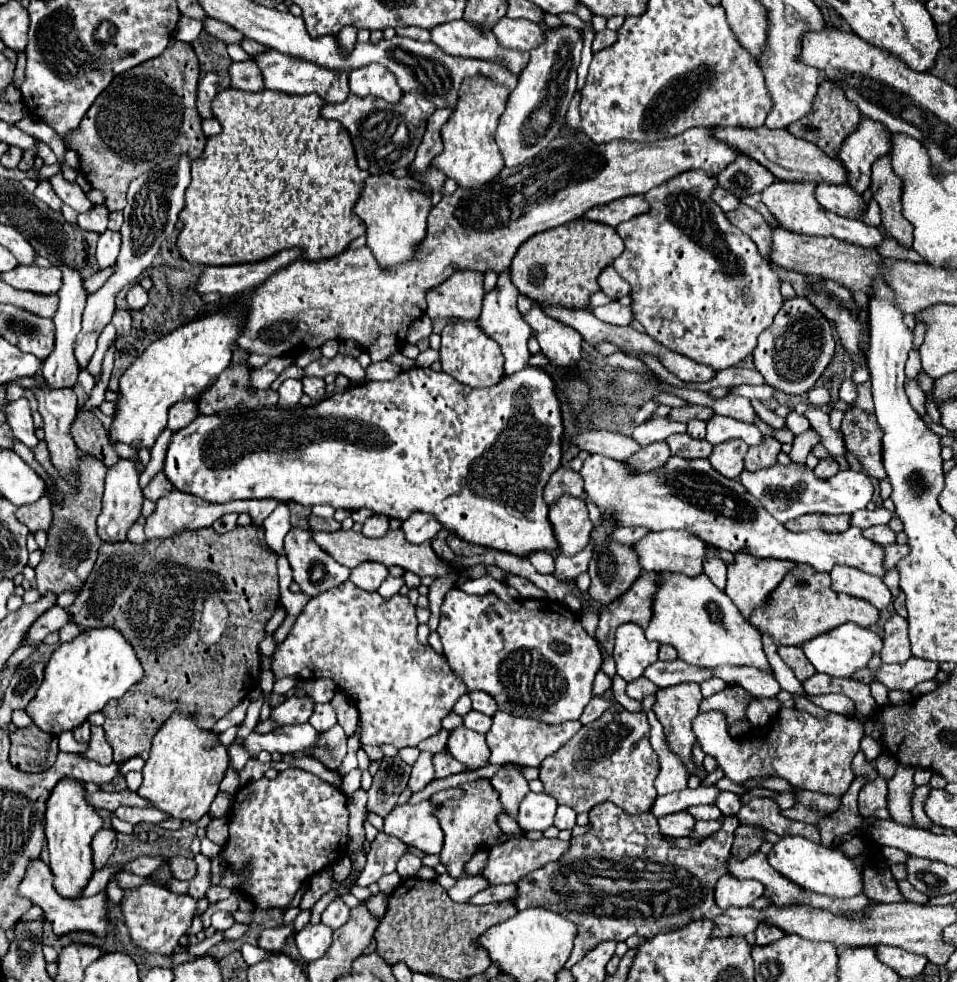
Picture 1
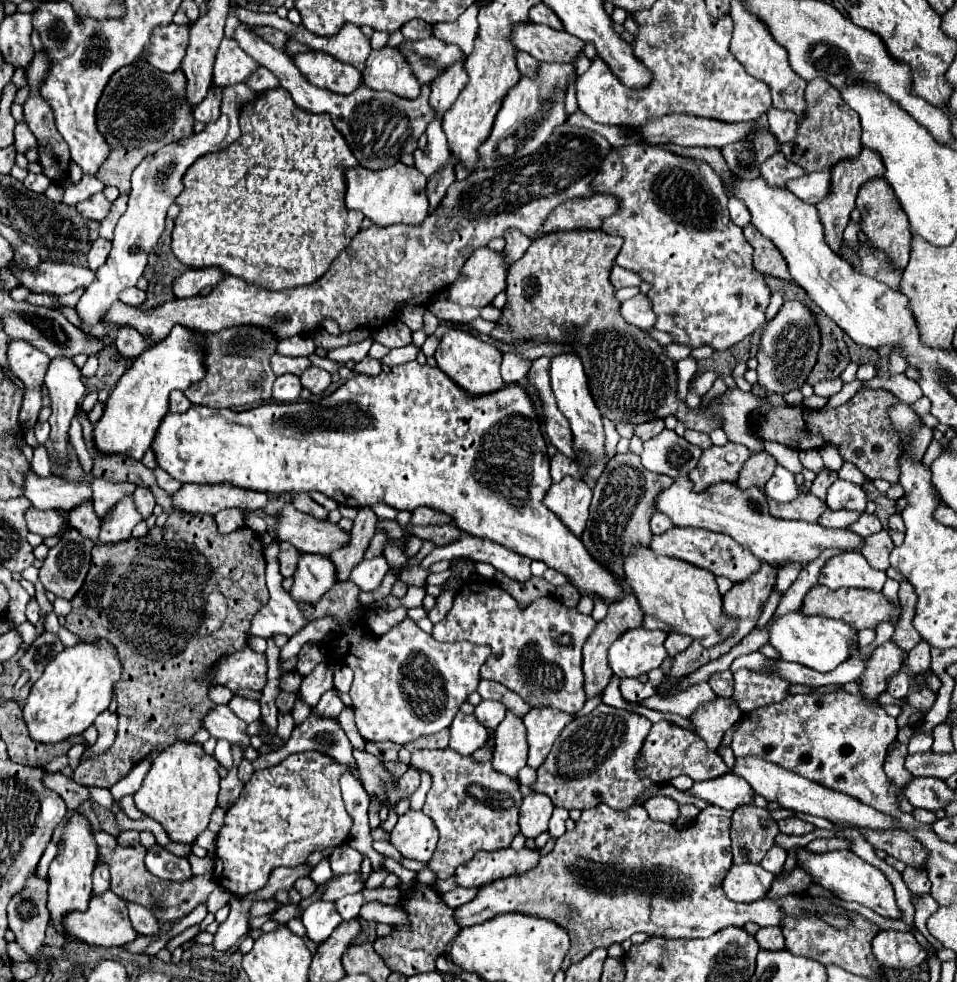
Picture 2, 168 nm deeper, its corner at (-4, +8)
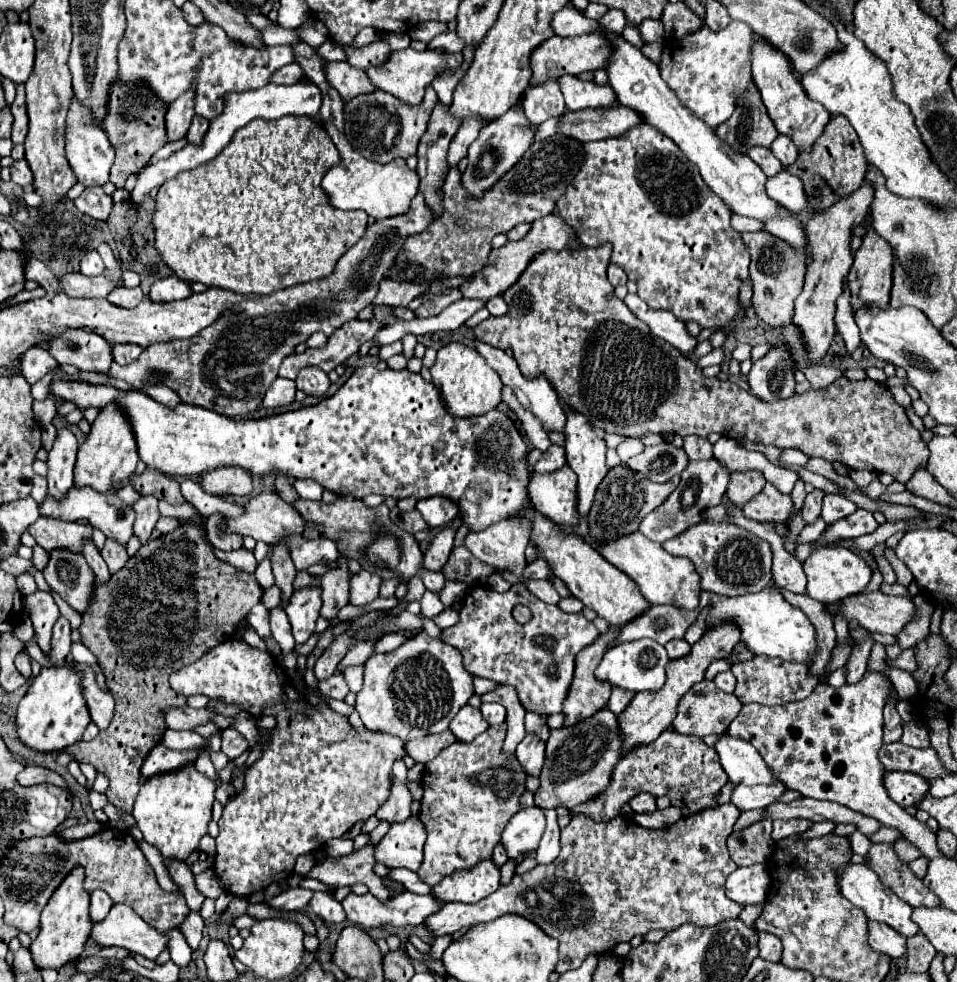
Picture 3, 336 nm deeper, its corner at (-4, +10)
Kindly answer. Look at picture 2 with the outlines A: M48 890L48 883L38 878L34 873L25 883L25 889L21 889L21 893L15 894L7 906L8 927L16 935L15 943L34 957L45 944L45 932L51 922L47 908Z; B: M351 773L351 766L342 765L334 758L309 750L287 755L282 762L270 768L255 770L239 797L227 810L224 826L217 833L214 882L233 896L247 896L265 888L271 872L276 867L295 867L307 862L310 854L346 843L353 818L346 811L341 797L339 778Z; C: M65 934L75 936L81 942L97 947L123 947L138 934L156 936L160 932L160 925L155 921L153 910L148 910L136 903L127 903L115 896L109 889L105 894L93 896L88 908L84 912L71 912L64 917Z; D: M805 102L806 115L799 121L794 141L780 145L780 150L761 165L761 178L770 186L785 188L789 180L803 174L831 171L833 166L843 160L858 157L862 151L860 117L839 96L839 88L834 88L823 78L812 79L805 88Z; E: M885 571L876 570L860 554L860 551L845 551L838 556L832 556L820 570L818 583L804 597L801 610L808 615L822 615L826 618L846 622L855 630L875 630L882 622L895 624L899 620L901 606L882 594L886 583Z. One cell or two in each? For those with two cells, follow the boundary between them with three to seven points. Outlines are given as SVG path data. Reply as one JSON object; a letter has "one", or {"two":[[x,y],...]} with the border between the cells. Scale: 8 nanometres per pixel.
{"A":"one","B":"one","C":{"two":[[127,903],[129,921],[138,933]]},"D":{"two":[[781,150],[781,153],[789,161],[799,165],[806,173]]},"E":{"two":[[817,584],[826,585],[831,589],[838,587],[860,587],[881,591]]}}

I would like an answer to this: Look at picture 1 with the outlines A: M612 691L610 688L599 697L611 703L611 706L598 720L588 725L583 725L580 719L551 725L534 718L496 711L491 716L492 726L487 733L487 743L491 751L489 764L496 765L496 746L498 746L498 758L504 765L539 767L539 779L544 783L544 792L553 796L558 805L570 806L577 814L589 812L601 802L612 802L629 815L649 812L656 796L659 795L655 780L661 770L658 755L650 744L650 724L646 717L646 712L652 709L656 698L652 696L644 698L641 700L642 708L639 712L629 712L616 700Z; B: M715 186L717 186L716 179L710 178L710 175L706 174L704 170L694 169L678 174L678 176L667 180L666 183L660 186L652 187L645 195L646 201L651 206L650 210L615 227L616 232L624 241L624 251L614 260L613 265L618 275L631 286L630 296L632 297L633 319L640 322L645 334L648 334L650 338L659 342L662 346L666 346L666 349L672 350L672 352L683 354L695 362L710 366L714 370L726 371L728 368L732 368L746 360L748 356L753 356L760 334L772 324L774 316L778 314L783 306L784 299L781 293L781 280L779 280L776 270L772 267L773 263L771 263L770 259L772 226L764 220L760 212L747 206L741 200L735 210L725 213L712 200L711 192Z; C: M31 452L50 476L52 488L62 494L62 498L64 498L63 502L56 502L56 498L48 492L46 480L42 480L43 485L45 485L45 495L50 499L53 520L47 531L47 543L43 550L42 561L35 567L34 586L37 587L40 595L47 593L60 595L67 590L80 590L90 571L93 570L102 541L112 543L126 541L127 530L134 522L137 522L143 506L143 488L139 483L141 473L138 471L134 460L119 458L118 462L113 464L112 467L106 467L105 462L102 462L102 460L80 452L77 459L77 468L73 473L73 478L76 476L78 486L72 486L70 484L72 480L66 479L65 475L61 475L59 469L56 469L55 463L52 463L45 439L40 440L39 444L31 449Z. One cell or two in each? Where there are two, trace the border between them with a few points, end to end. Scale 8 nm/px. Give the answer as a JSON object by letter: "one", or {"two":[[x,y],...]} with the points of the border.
{"A":{"two":[[583,725],[569,740],[548,756],[539,767]]},"B":{"two":[[725,213],[725,217],[755,243],[757,250],[763,256],[769,258]]},"C":{"two":[[108,467],[104,477],[101,509],[96,519],[96,531],[103,540]]}}

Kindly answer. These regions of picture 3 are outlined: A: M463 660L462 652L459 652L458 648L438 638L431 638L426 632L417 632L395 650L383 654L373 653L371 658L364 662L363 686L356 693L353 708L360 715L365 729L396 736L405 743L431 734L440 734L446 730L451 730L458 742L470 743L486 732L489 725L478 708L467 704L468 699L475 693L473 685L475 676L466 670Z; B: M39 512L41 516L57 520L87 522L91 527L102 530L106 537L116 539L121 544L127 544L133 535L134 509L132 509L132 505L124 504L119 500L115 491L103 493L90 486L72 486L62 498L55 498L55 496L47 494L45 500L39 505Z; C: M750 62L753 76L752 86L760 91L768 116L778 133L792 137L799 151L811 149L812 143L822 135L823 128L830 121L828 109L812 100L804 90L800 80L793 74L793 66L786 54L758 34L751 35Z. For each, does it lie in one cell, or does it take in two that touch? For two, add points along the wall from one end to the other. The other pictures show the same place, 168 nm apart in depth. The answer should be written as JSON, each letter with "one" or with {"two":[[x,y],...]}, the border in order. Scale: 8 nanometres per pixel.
{"A":{"two":[[466,704],[451,718],[448,724],[449,729]]},"B":"one","C":"one"}

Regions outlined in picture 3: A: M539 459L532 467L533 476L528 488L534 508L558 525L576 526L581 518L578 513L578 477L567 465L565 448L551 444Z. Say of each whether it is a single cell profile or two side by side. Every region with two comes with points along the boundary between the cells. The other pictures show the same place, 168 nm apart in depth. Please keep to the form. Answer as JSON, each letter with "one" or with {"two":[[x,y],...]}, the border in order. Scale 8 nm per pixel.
{"A":{"two":[[566,465],[557,470],[544,473],[533,471]]}}

